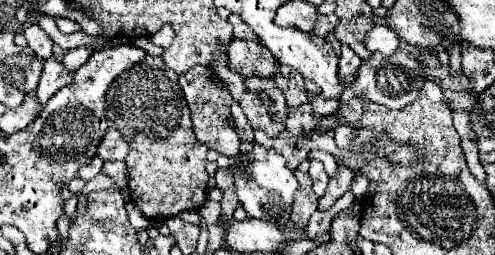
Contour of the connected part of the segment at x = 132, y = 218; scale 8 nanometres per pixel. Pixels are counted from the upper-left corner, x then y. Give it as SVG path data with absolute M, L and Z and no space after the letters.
M131 201L126 203L126 213L132 227L136 230L142 228L148 229L149 225L151 227L151 222L147 220L143 213L141 214L138 207Z

